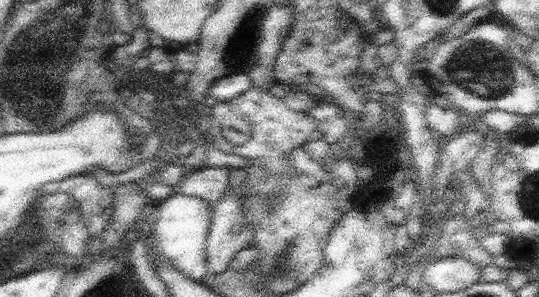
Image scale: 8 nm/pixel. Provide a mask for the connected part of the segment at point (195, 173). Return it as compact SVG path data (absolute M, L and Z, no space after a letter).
M208 167L189 171L178 191L187 196L207 199L214 209L229 189L231 170L228 167Z

